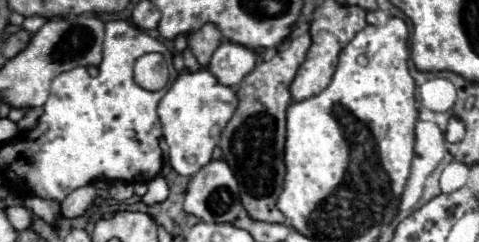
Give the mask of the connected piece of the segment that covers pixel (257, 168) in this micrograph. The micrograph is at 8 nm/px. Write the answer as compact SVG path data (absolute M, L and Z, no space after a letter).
M306 33L294 39L288 49L278 51L270 61L256 65L256 69L246 75L246 79L242 79L242 83L236 87L240 103L234 117L222 131L220 147L224 153L224 161L230 165L240 183L240 199L244 203L244 209L256 221L286 223L286 217L274 207L284 179L286 107L292 103L290 85L300 63L304 61L310 43L312 39Z

